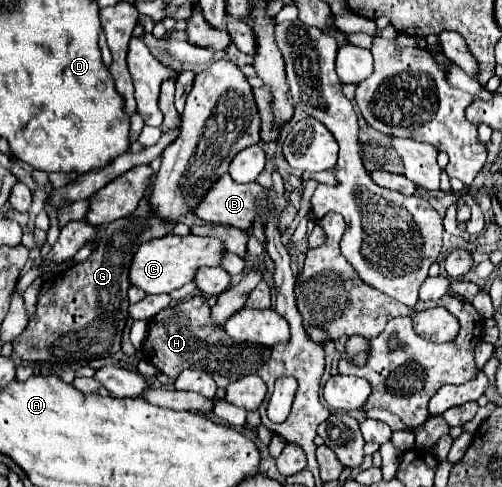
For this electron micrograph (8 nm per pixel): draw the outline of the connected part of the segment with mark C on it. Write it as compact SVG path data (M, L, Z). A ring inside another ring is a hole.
M167 234L157 240L149 240L141 244L131 260L129 266L129 282L131 286L137 286L145 290L147 294L169 294L175 288L181 288L183 284L193 280L193 274L201 266L219 266L221 262L221 240L209 238L209 236L175 236Z

